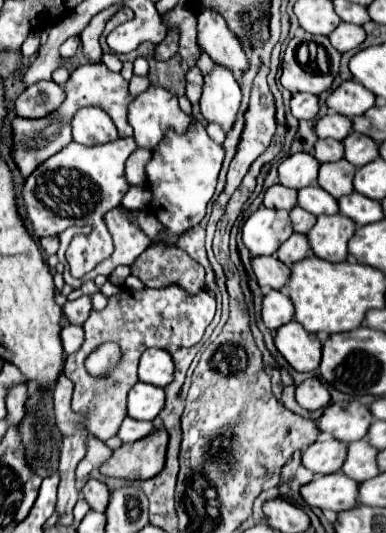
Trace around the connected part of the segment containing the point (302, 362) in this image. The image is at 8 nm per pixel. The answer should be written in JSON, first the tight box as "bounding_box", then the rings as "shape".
{"bounding_box":[274,321,322,371],"shape":[[[298,321],[278,327],[274,333],[274,345],[296,371],[314,371],[320,365],[322,343],[316,335],[304,331]]]}

